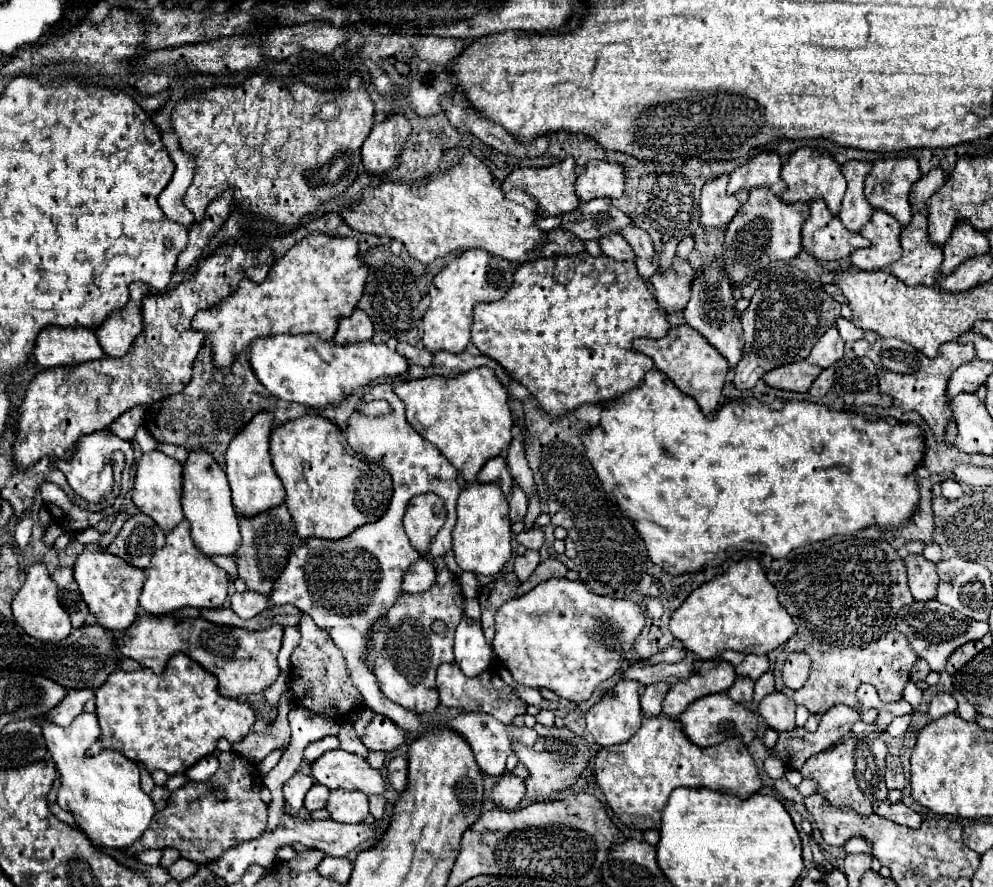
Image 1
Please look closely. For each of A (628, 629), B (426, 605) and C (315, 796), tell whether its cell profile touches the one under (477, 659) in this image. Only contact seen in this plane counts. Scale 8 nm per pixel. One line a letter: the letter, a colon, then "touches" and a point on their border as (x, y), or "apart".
A: touches (493, 652)
B: touches (454, 639)
C: apart

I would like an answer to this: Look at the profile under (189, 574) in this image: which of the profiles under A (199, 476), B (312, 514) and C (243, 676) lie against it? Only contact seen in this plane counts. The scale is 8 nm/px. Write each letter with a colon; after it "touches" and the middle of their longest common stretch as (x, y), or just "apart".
A: touches (193, 540)
B: apart
C: touches (159, 615)

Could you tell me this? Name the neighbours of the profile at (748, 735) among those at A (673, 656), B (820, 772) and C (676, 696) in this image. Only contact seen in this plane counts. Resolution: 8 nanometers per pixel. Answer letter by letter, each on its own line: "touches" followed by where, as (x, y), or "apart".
A: apart
B: apart
C: touches (698, 699)

